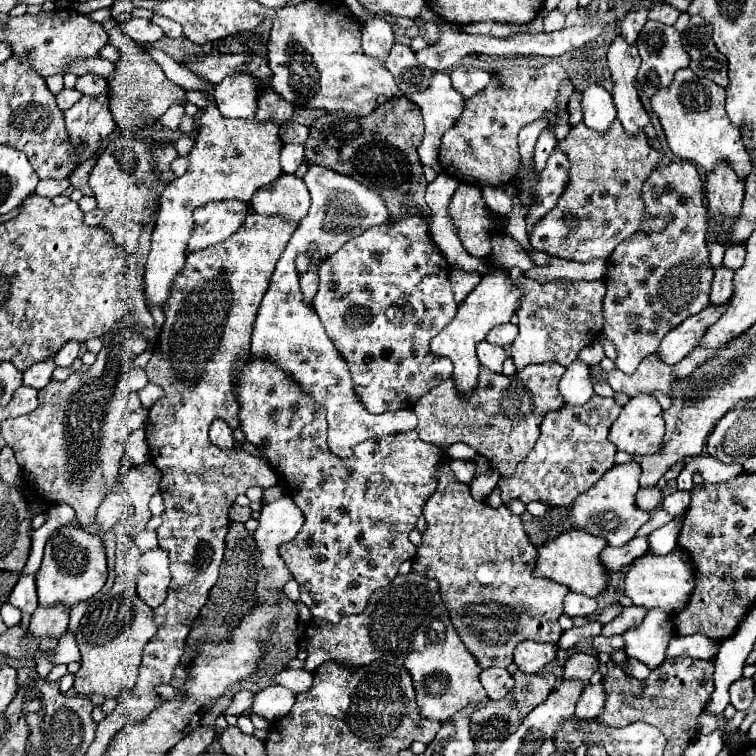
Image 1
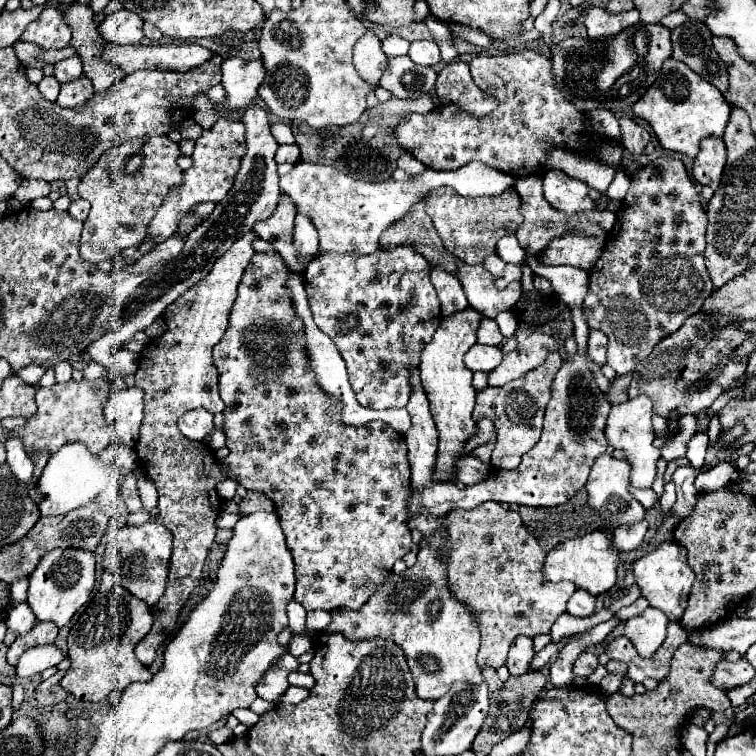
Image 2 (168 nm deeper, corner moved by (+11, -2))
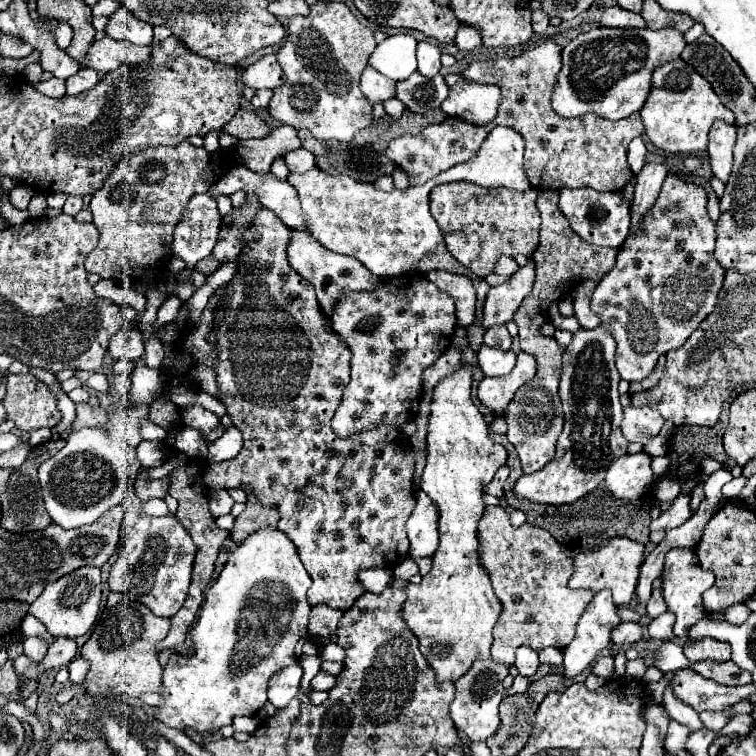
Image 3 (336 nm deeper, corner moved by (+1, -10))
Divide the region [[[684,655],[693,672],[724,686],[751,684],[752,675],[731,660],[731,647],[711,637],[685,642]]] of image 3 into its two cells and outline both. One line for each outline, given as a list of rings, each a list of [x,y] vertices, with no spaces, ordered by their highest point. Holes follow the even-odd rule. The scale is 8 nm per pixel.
[[[711,637],[702,640],[685,642],[684,655],[689,663],[699,661],[726,662],[731,659],[731,647]]]
[[[731,659],[726,662],[699,661],[689,663],[689,667],[704,678],[724,686],[743,686],[752,682],[752,675]]]

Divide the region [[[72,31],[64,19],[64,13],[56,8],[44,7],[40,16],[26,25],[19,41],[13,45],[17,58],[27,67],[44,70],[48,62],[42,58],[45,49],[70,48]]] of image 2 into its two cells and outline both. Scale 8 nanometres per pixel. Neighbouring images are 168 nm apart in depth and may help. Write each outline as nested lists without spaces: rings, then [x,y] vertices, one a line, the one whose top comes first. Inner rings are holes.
[[[44,7],[40,16],[26,25],[19,41],[41,46],[41,48],[70,48],[72,31],[64,19],[64,13],[56,8]]]
[[[21,41],[16,42],[13,47],[15,47],[17,58],[20,59],[20,62],[24,64],[27,69],[36,68],[44,70],[44,68],[48,66],[48,62],[42,58],[45,48]]]

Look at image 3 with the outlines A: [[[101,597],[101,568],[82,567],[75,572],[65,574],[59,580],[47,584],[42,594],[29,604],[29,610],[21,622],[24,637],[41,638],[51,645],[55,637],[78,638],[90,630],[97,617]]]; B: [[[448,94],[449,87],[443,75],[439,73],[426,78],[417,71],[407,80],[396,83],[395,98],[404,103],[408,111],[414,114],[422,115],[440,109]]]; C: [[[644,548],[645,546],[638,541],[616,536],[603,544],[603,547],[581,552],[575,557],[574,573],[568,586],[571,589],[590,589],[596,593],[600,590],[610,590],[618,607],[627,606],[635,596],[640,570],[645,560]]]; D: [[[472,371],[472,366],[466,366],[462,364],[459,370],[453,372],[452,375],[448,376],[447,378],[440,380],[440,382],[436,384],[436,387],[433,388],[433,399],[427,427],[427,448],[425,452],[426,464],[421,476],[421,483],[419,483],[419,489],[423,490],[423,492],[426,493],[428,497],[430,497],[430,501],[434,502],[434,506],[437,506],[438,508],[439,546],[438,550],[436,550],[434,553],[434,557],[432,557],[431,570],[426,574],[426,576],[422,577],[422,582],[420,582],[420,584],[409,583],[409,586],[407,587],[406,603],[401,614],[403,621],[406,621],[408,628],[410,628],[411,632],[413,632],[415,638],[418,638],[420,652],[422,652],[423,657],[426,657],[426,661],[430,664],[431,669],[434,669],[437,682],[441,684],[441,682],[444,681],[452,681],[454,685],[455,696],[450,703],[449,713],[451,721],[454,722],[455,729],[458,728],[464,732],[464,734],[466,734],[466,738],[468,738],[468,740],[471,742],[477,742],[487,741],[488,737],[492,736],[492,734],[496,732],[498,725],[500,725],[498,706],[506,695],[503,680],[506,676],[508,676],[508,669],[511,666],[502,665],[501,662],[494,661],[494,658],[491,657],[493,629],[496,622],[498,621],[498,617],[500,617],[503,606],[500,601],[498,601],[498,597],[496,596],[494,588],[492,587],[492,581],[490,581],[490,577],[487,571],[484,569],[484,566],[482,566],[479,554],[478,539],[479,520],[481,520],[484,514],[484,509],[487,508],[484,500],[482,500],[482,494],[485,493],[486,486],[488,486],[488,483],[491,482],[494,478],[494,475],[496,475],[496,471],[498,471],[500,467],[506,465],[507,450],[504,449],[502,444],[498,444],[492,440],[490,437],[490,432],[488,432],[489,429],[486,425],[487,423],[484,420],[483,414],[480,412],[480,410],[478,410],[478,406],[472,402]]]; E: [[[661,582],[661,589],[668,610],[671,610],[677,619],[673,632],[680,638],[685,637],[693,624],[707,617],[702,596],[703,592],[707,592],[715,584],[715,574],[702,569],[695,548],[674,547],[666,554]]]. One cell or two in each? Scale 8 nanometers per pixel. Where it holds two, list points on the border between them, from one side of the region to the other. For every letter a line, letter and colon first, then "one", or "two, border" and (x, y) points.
A: two, border (28, 613), (31, 613), (55, 636)
B: one
C: one
D: two, border (491, 657), (478, 658), (453, 683)
E: one

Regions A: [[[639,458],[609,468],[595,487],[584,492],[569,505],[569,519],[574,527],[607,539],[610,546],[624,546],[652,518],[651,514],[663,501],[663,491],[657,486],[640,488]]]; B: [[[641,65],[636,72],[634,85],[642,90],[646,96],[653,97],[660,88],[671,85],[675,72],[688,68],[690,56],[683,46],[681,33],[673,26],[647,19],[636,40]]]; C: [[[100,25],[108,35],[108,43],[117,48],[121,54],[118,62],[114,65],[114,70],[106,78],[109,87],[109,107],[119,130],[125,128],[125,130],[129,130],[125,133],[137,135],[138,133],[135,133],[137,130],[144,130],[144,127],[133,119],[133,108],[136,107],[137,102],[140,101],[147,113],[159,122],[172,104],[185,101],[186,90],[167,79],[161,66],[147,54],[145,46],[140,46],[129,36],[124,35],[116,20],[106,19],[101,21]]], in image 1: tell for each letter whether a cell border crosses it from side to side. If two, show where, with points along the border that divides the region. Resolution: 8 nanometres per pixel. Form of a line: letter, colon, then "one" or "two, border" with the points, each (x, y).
A: two, border (639, 487), (634, 501), (642, 509), (651, 512)
B: one
C: one

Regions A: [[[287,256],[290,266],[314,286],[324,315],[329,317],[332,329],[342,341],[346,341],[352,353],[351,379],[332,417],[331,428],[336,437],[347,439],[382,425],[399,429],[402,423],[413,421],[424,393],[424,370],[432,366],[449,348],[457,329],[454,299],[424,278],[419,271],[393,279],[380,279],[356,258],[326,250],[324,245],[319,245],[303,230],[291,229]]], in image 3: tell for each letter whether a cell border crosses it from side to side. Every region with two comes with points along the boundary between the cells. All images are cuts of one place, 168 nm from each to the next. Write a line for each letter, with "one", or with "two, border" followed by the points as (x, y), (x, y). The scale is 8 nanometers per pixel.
A: two, border (383, 280), (375, 289), (347, 291), (336, 303), (329, 316)

